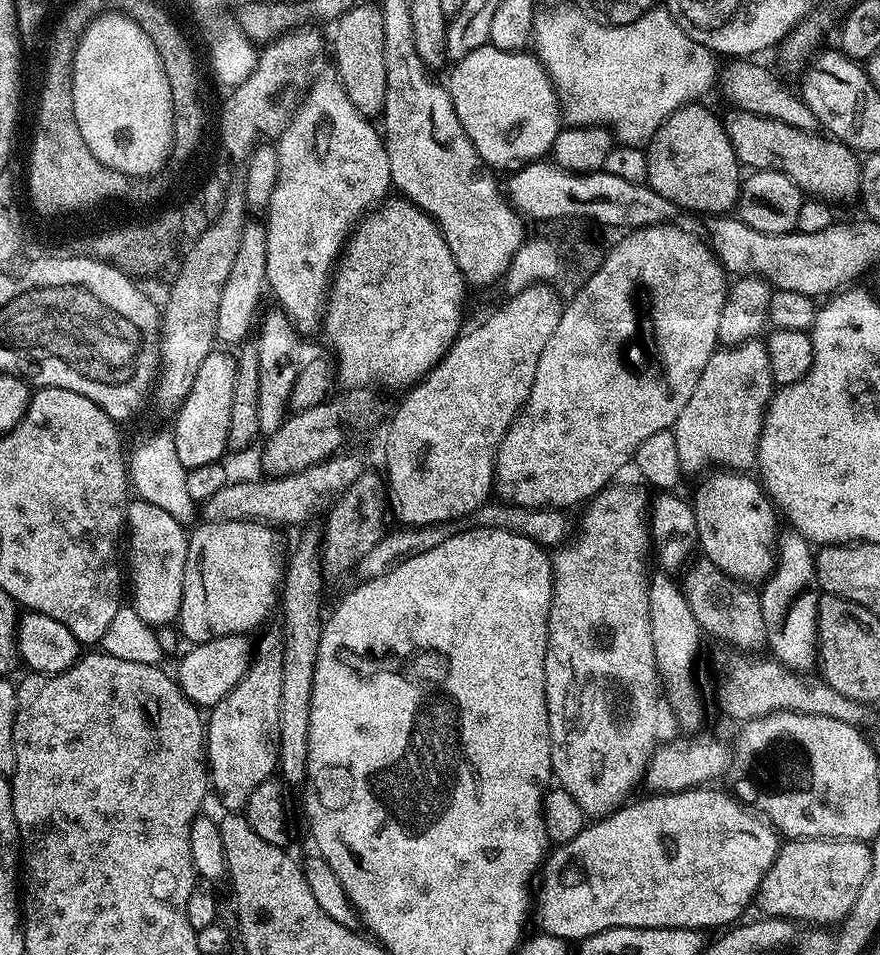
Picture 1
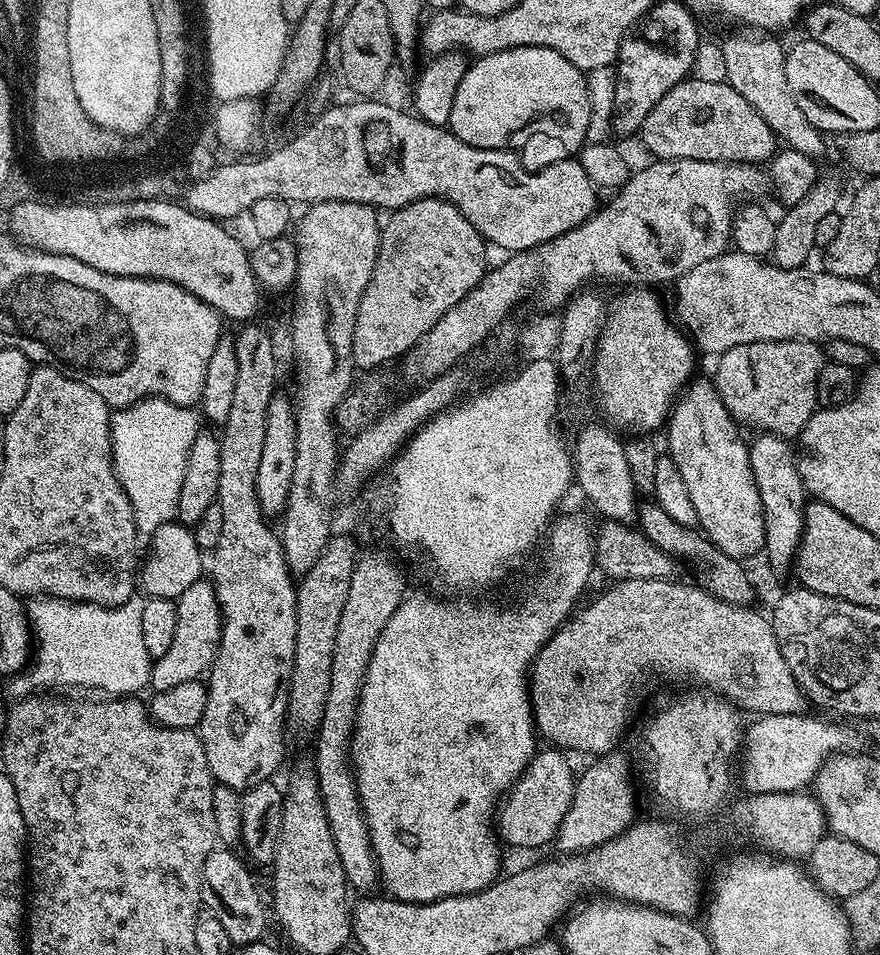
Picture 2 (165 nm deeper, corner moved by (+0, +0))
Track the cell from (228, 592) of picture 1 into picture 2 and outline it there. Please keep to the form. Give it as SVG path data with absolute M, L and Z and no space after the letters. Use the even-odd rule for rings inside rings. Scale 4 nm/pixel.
M201 578L175 600L177 625L173 642L166 654L154 660L150 688L152 692L170 690L181 682L200 680L211 669L220 645L222 617L220 603L216 600L216 589L207 579Z

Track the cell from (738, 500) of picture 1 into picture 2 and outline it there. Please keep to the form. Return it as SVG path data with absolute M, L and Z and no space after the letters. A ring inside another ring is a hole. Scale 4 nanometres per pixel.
M693 379L673 404L666 421L666 433L668 432L666 452L678 466L682 474L682 482L686 482L686 490L694 502L696 524L711 540L713 548L730 558L743 562L748 557L764 551L766 526L762 518L762 498L758 498L754 470L750 470L748 444L740 437L739 431L741 432L741 429L726 410L716 385L711 379Z

